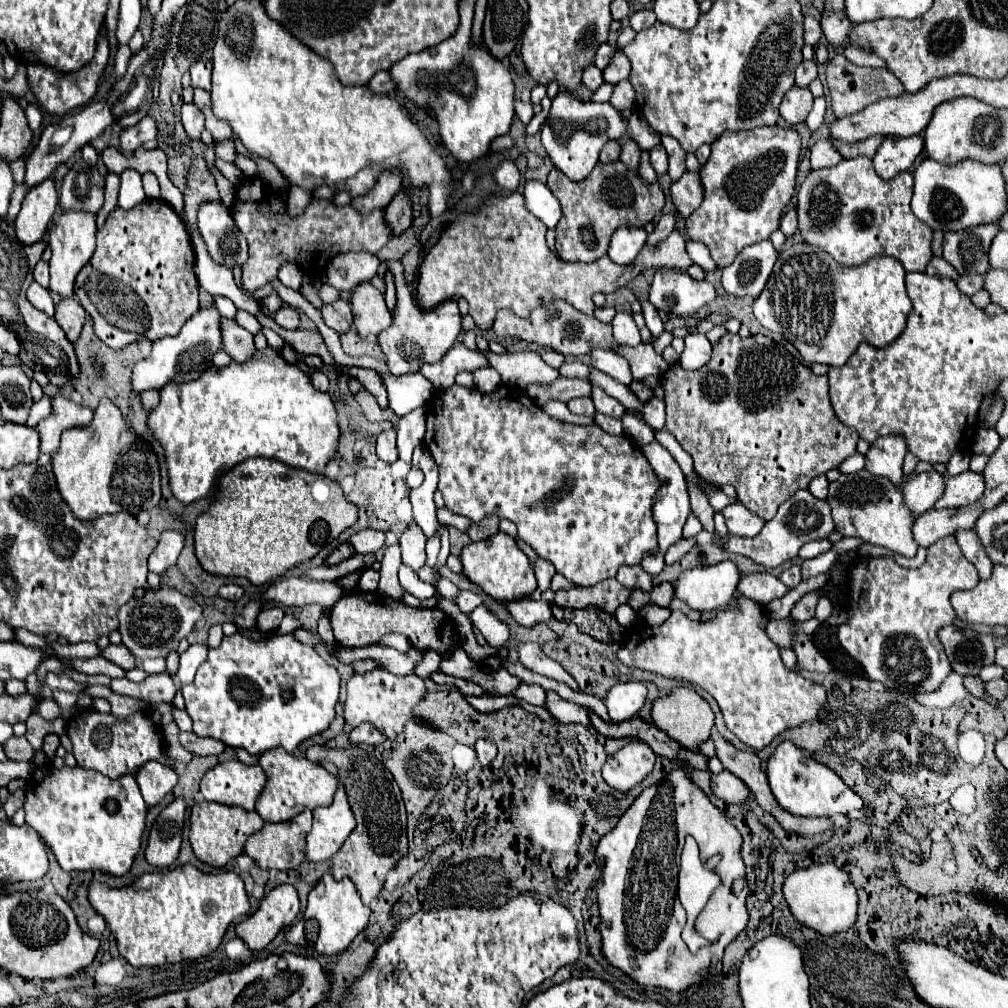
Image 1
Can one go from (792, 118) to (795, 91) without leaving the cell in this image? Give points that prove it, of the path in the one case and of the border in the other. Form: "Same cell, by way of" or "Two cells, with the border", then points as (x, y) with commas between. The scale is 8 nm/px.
Same cell, by way of (794, 105)

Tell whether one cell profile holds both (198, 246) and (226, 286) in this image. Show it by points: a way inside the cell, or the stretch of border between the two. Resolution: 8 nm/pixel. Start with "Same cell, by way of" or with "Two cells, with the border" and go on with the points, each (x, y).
Same cell, by way of (225, 286)

